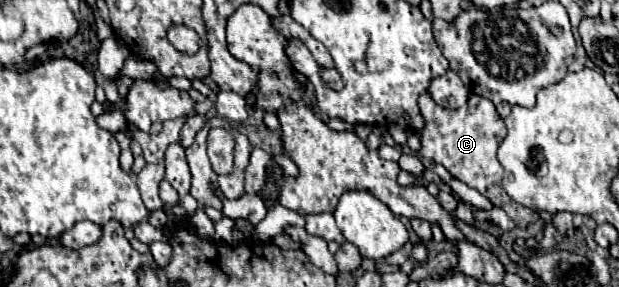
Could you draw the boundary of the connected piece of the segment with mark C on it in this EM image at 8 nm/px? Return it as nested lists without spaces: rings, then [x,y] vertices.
[[[425,91],[419,97],[419,109],[427,121],[425,129],[421,131],[421,149],[419,149],[421,157],[441,163],[455,179],[477,189],[495,207],[501,207],[517,227],[527,227],[539,219],[539,213],[511,201],[511,197],[507,197],[507,193],[501,187],[503,167],[497,161],[497,147],[503,141],[503,137],[507,135],[507,129],[505,129],[503,119],[499,117],[495,105],[489,99],[475,97],[475,99],[471,99],[471,107],[465,105],[465,107],[453,111],[453,109],[439,107],[431,99],[429,91]]]

